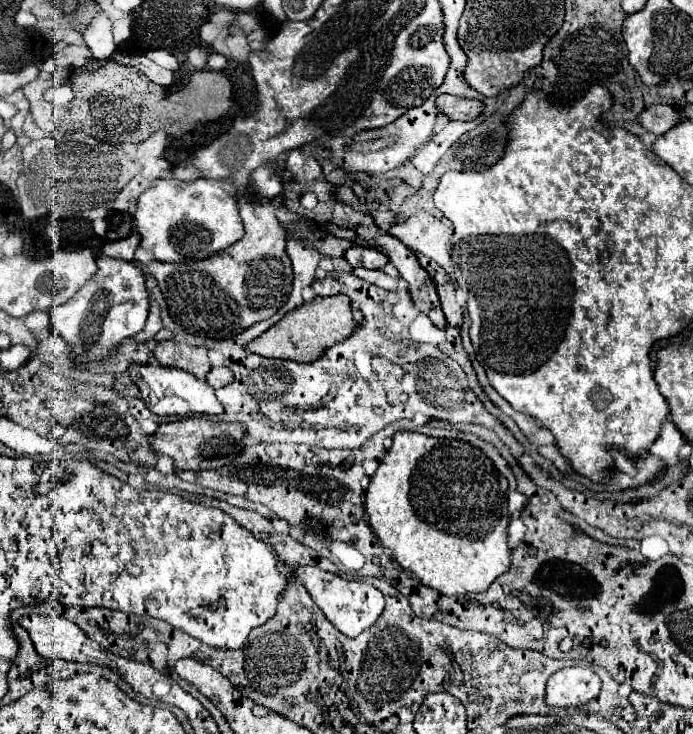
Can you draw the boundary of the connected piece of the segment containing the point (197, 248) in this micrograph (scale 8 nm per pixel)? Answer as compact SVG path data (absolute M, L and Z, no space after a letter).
M157 179L139 197L133 217L135 231L141 235L141 247L151 251L157 261L169 263L201 261L223 251L243 237L237 193L237 185L225 179L197 179L193 183Z

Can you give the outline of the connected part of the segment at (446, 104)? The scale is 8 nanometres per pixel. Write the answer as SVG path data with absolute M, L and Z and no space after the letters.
M441 95L437 101L437 109L455 121L473 121L481 115L483 103L473 99L463 99L455 95Z

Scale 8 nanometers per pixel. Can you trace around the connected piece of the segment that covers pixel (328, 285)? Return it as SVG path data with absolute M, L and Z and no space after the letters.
M323 277L323 279L317 279L313 285L313 291L321 297L331 297L331 295L339 295L341 293L341 283L333 277Z

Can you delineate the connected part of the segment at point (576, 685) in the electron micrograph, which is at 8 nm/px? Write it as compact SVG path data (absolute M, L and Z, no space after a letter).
M567 667L549 677L545 703L549 707L581 707L599 695L601 679L589 667Z

